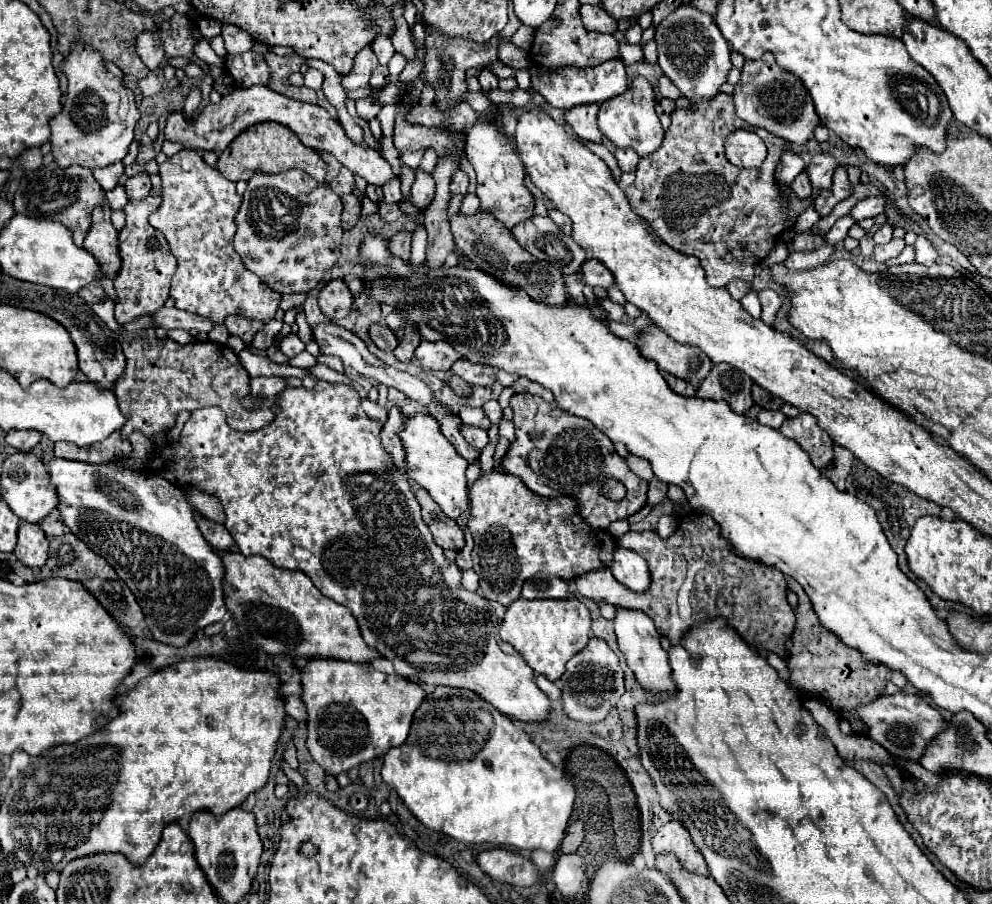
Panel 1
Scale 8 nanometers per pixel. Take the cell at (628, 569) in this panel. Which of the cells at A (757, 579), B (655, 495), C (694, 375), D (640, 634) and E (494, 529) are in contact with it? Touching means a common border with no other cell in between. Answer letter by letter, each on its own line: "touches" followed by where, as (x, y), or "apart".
A: touches (647, 566)
B: apart
C: apart
D: apart
E: touches (613, 555)

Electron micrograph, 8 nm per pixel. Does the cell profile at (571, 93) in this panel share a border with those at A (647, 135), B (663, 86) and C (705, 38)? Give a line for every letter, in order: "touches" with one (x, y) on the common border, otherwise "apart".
A: touches (615, 95)
B: apart
C: apart

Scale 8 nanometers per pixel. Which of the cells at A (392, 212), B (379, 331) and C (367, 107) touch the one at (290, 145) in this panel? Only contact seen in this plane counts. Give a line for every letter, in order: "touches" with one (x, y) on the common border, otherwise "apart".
A: apart
B: apart
C: apart

